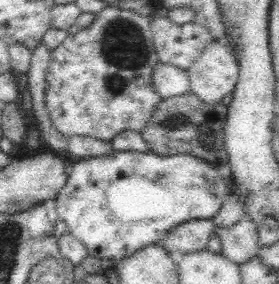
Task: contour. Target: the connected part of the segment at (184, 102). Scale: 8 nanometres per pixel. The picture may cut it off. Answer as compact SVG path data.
M194 93L162 99L153 110L151 120L141 130L142 138L154 154L190 154L212 163L226 180L231 178L228 155L223 145L223 126L227 115L227 106L220 103L206 104Z

